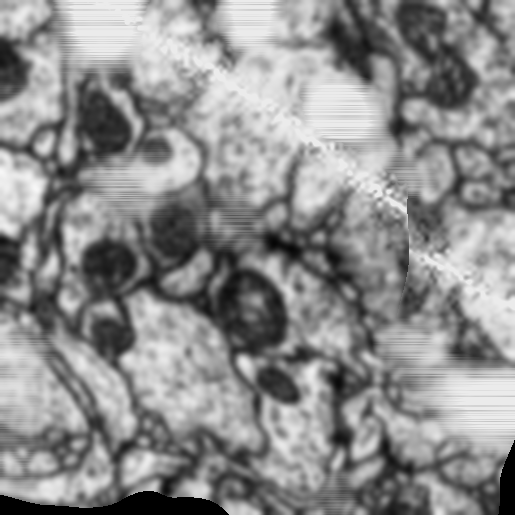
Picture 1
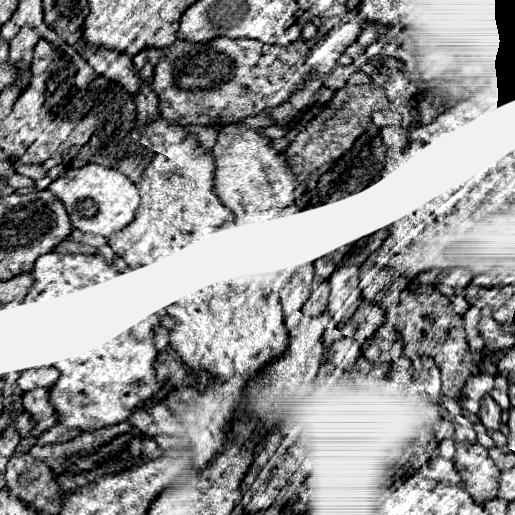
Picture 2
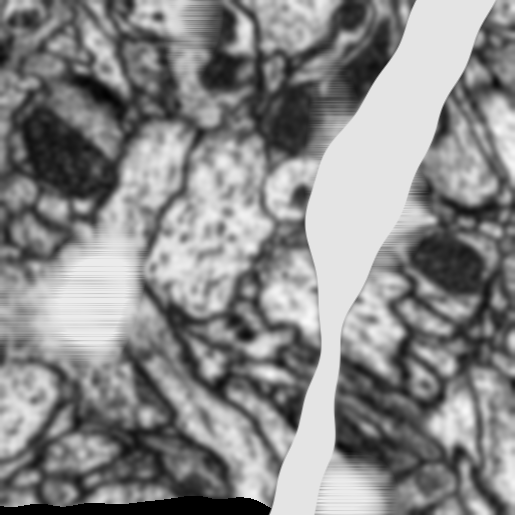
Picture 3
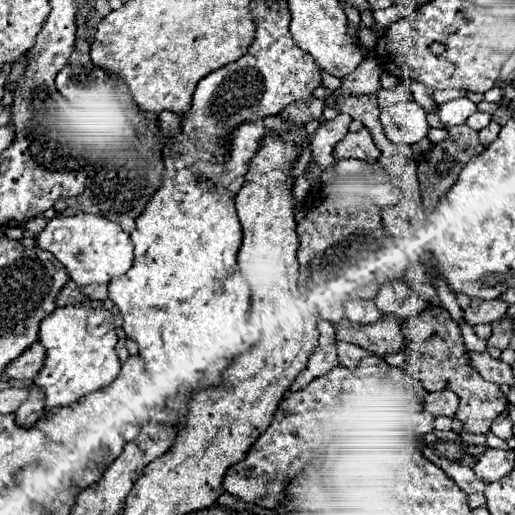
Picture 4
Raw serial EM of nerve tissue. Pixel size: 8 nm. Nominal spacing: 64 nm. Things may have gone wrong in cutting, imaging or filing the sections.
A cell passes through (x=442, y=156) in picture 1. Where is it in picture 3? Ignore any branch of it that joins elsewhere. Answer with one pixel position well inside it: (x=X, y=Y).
(x=53, y=208)

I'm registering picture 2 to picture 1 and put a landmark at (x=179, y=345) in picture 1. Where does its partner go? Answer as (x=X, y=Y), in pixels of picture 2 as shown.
(x=130, y=15)

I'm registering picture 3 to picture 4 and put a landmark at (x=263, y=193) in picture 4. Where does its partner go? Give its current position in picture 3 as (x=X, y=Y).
(x=169, y=116)

